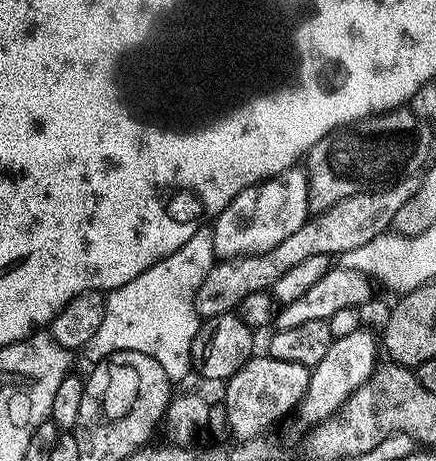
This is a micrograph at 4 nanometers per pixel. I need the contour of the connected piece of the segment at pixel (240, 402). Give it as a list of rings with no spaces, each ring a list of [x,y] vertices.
[[[266,354],[252,355],[245,366],[226,381],[224,388],[227,389],[221,396],[221,402],[228,410],[230,435],[241,441],[270,433],[278,420],[285,419],[295,407],[303,404],[310,377],[311,369],[297,362],[281,362]]]

